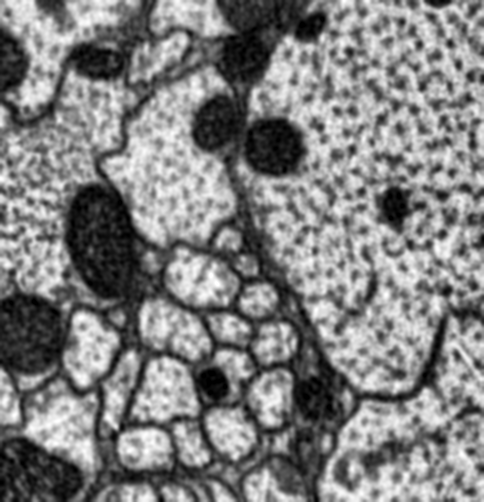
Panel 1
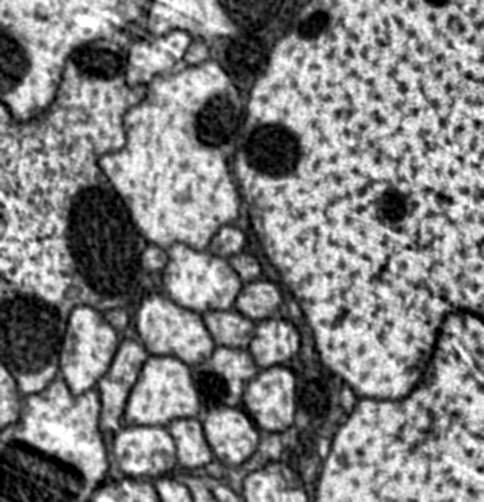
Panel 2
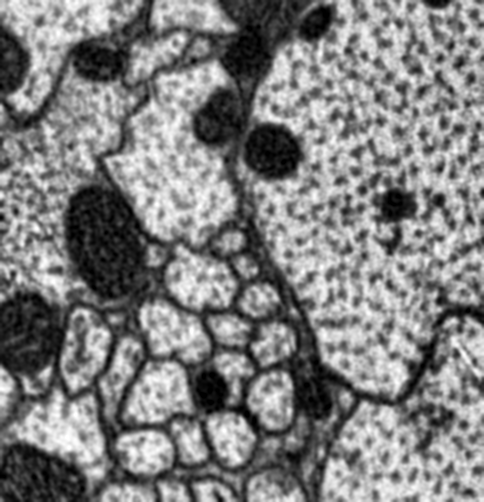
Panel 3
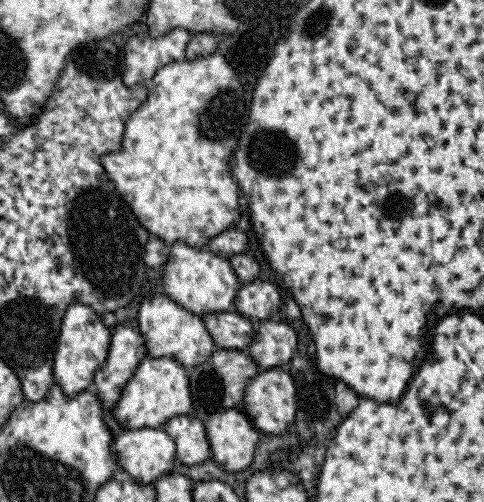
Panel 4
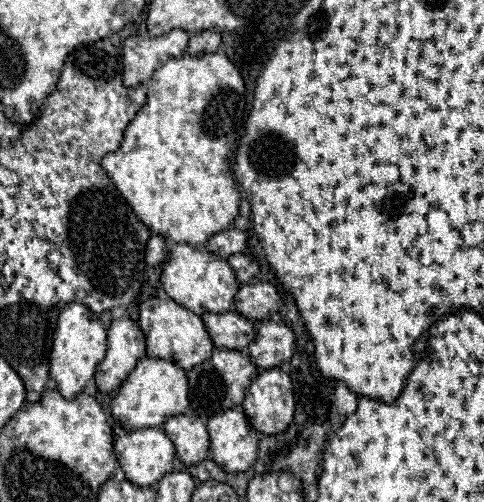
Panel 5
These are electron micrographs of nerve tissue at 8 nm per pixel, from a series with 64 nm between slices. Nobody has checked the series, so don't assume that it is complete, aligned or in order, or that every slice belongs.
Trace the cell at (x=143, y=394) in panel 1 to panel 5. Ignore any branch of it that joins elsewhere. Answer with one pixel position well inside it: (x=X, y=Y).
(x=156, y=389)

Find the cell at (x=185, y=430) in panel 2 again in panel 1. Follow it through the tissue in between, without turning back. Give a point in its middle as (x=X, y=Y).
(x=194, y=451)

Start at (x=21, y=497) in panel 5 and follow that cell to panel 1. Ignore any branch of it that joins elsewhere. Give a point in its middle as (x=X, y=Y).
(x=43, y=470)

